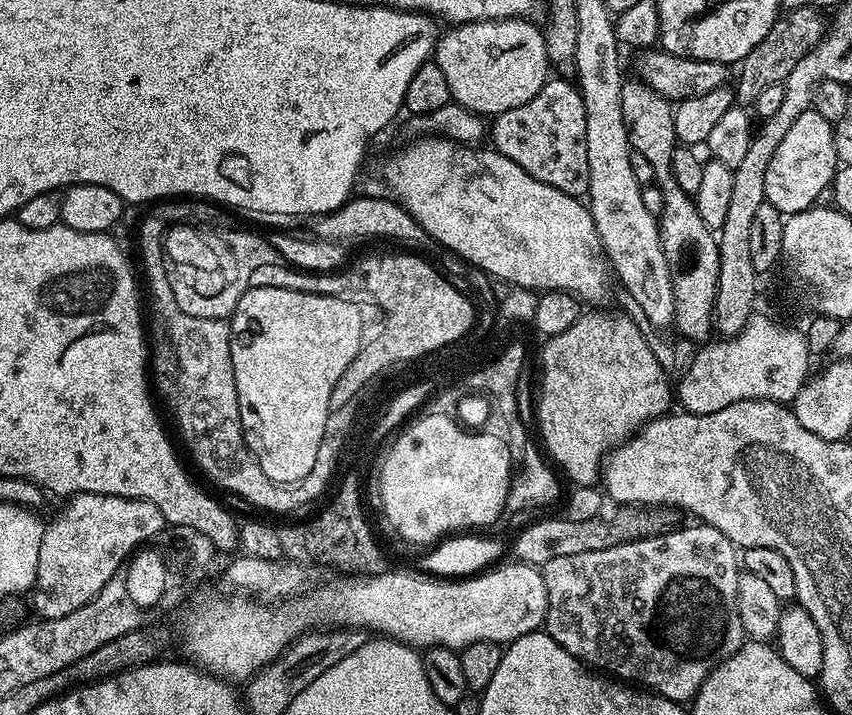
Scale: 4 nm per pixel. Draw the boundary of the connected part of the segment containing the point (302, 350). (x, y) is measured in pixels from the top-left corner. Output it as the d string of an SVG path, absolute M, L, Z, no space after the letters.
M249 287L248 291L242 294L238 306L231 314L231 324L232 330L227 333L228 346L234 366L234 382L238 390L238 410L242 418L244 440L248 444L248 449L254 454L258 466L262 466L262 474L266 474L266 478L279 484L297 484L302 478L306 478L306 474L310 474L310 470L314 470L314 458L318 458L318 446L322 446L322 434L326 430L328 421L330 394L334 394L334 386L338 386L338 378L342 378L342 374L346 374L350 362L354 362L354 358L360 350L358 338L352 336L352 330L346 332L346 326L336 326L336 322L332 318L320 320L318 312L316 312L316 293L299 292L297 289Z

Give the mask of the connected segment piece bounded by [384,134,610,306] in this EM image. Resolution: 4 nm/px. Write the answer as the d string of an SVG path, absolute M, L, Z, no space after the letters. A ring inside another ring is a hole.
M431 134L421 135L405 152L396 152L392 156L392 161L384 168L384 180L388 183L388 188L393 197L407 210L413 218L418 222L418 226L422 226L422 230L426 230L429 241L441 244L444 248L449 248L456 256L461 256L464 260L469 260L469 265L480 268L483 272L488 273L489 277L500 280L513 280L515 287L533 289L537 293L542 292L569 292L577 300L588 306L596 306L600 300L600 296L604 296L608 292L608 276L610 280L610 265L608 257L604 255L604 248L600 245L598 238L598 230L594 226L594 218L589 212L587 203L583 199L566 194L562 190L558 190L554 186L546 186L546 182L538 182L538 178L534 178L530 174L526 174L526 170L522 170L522 166L518 166L518 162L510 162L508 158L500 152L493 150L491 147L484 146L468 147L461 146L454 140L449 140L442 136L434 136Z

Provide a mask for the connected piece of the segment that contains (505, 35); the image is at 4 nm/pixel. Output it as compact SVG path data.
M529 19L470 20L457 23L436 41L434 62L450 86L453 101L485 118L522 106L550 79L544 33Z

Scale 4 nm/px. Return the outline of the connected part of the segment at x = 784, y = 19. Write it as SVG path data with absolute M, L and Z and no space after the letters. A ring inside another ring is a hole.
M798 7L785 11L771 27L770 34L754 48L750 54L741 61L736 80L738 91L735 101L742 106L755 103L758 94L766 87L784 82L798 62L816 47L818 42L827 32L827 19L819 9L811 7ZM740 71L740 72L739 72Z

